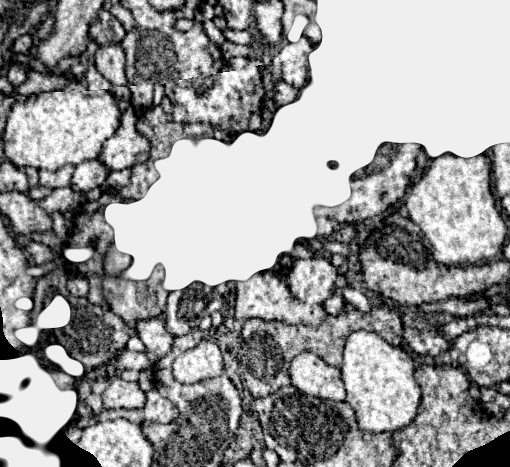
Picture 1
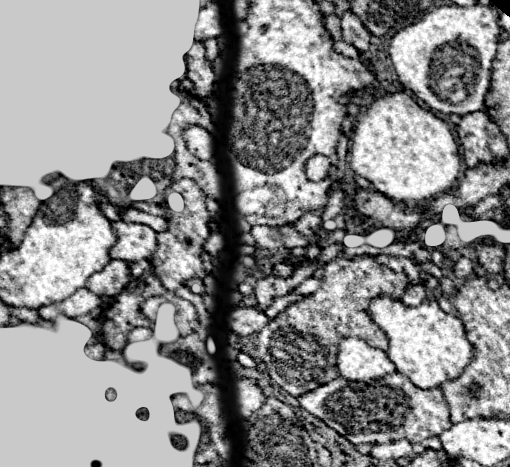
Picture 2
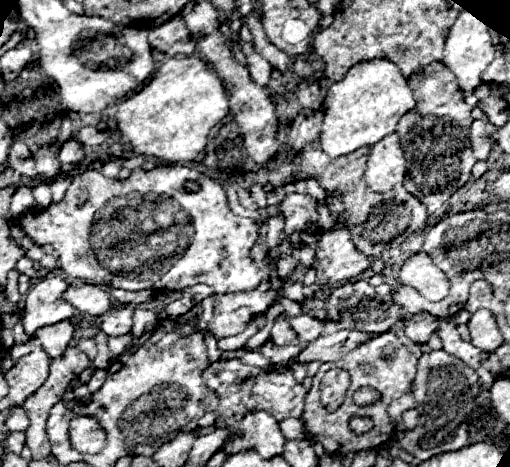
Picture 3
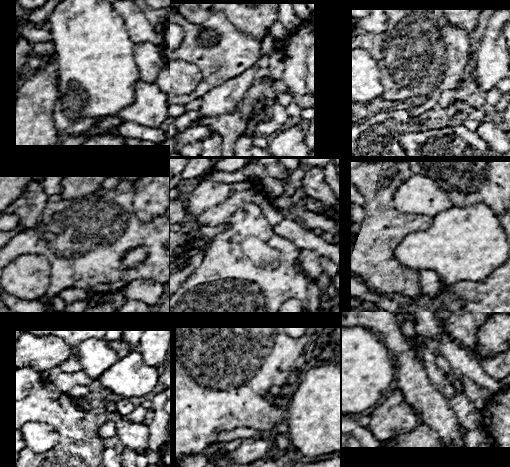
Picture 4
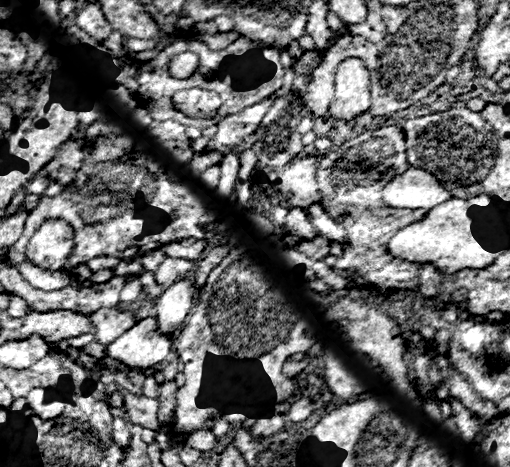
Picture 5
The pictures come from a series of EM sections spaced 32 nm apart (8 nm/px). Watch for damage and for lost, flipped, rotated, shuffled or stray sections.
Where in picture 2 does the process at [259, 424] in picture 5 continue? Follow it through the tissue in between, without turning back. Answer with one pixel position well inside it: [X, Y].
[353, 32]

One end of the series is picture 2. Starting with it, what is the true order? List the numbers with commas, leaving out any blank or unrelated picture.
2, 4, 5, 3, 1

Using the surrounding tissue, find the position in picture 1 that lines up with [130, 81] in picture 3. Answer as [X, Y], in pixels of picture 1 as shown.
[505, 185]

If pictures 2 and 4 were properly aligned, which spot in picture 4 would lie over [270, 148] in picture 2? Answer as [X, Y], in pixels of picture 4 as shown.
[242, 304]

